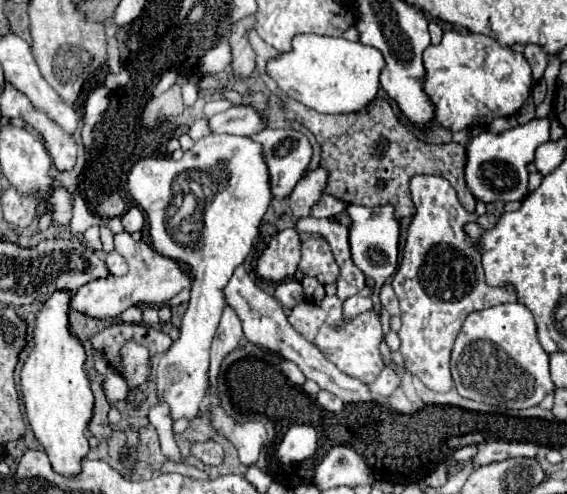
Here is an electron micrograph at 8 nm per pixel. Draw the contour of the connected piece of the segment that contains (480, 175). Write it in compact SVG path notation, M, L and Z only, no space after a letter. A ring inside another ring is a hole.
M532 119L522 127L508 129L504 133L482 131L466 145L466 181L472 195L484 203L490 201L522 201L528 193L526 165L534 159L538 145L550 139L550 119Z

